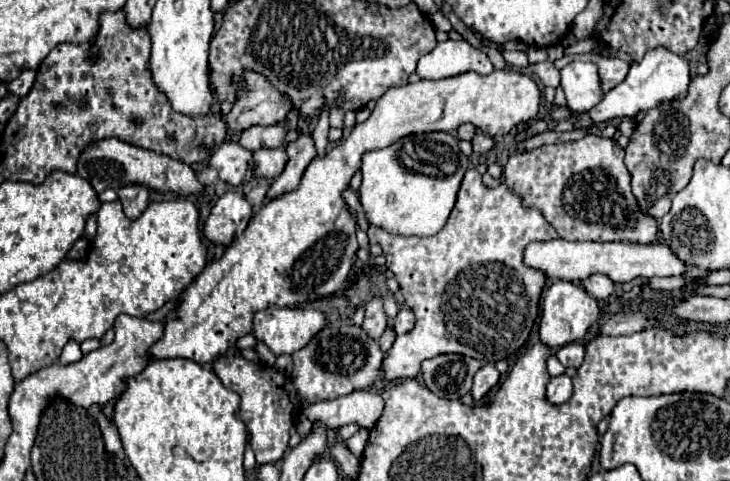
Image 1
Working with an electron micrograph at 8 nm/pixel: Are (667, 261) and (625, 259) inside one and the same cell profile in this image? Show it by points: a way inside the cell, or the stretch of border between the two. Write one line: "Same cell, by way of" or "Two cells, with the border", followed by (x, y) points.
Same cell, by way of (646, 257)

